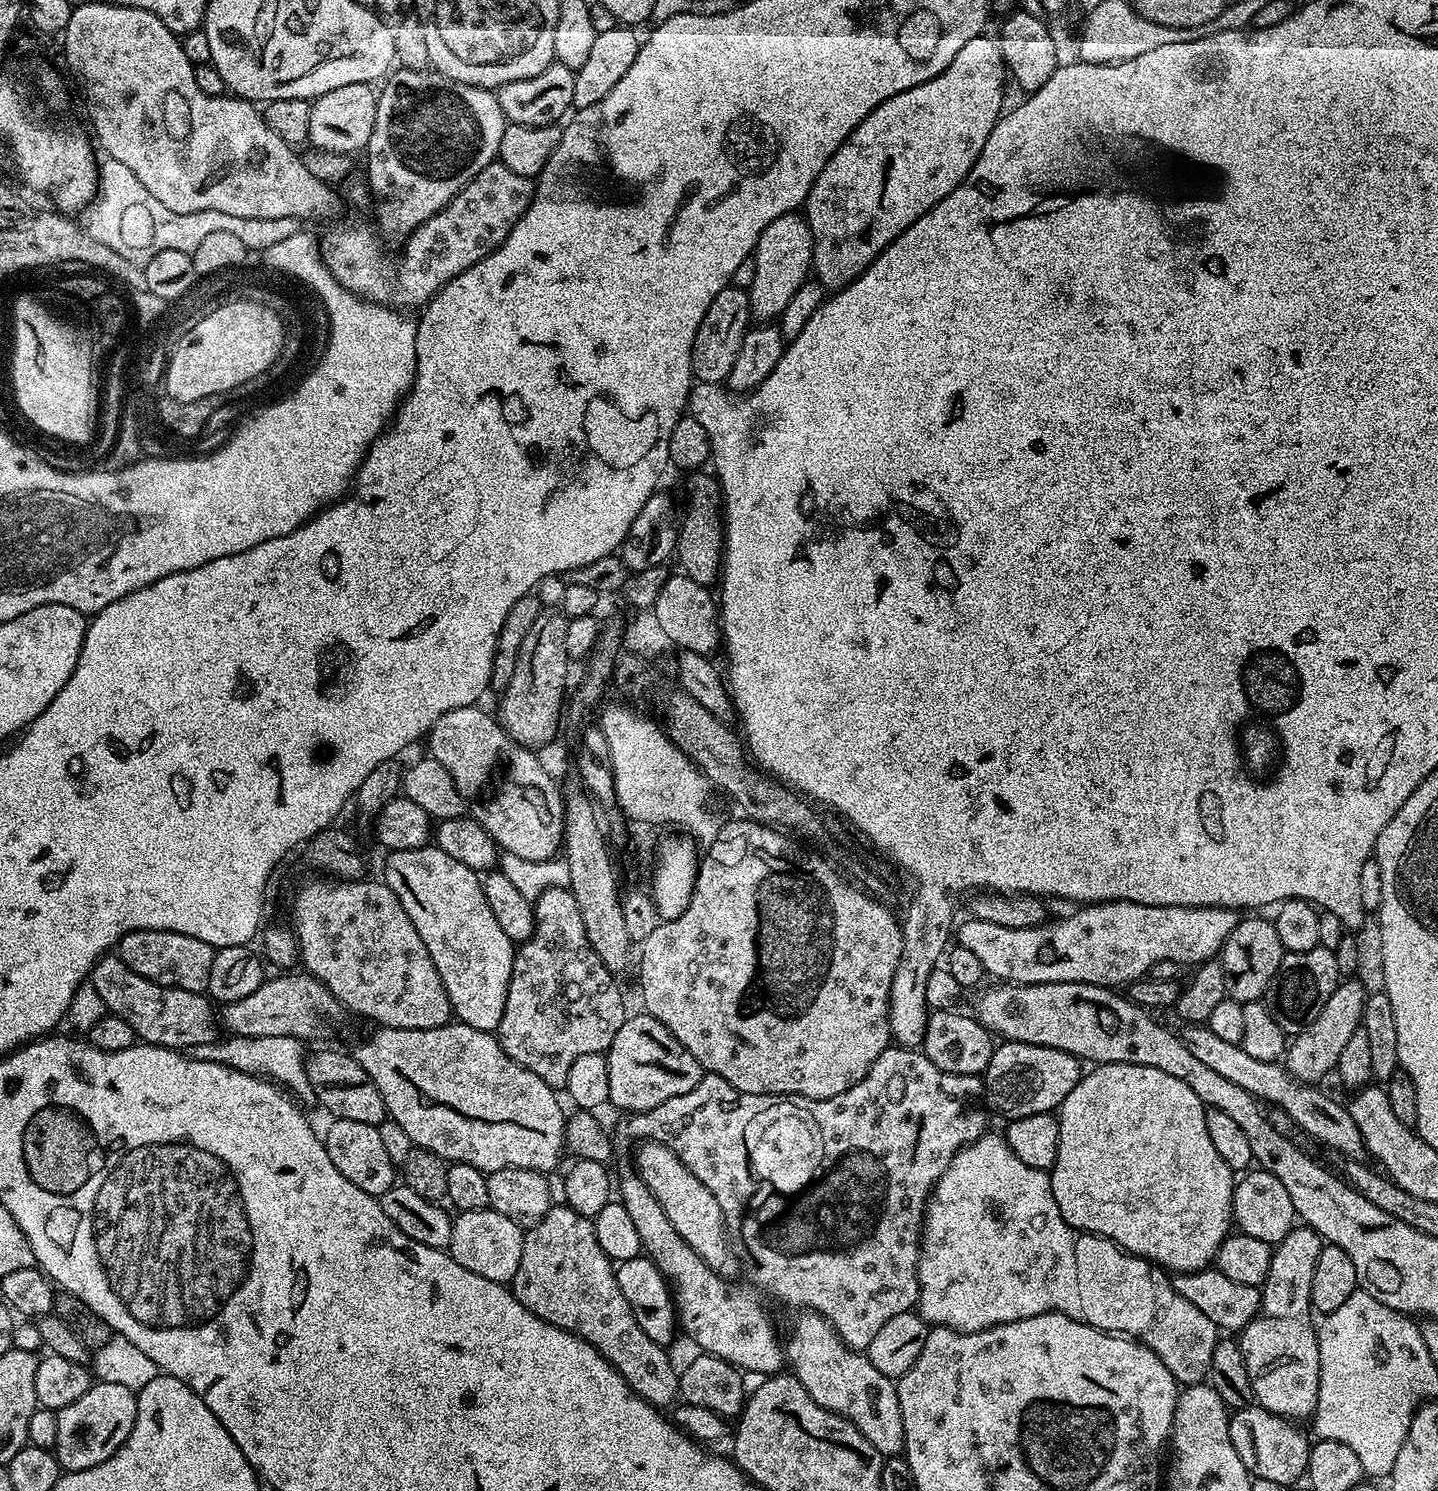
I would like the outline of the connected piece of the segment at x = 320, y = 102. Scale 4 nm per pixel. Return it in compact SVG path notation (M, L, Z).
M351 84L350 86L338 86L338 90L330 90L326 94L316 97L311 101L312 113L310 114L307 143L313 149L321 152L333 152L339 156L357 154L356 152L363 153L370 142L370 134L374 130L377 95L377 89L372 84Z

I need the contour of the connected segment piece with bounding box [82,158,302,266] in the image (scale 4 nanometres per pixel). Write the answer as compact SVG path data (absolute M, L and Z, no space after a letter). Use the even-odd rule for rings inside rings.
M104 158L99 161L98 167L100 183L96 199L84 209L82 224L90 238L98 238L102 246L110 246L110 250L122 254L126 262L143 266L154 258L154 254L162 254L162 250L182 250L190 254L198 250L199 244L208 235L218 234L218 230L226 230L226 234L242 238L250 250L263 250L278 246L278 242L286 242L290 234L302 228L297 218L234 218L234 214L218 214L218 210L178 214L164 206L160 198L150 194L150 190L146 190L146 186L142 186L133 171L122 162Z

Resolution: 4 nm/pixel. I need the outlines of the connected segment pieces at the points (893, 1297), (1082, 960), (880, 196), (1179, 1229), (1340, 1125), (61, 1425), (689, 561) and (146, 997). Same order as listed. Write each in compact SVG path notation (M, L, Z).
M889 1046L889 1048L887 1048L882 1054L878 1054L874 1066L870 1066L870 1070L866 1074L866 1078L862 1078L862 1082L850 1086L850 1090L846 1090L842 1094L834 1094L834 1098L811 1100L805 1096L746 1094L742 1090L730 1086L730 1082L726 1082L726 1078L718 1078L711 1074L704 1074L701 1075L698 1086L694 1086L694 1090L690 1090L678 1098L670 1098L666 1102L654 1106L649 1112L627 1113L627 1115L623 1117L624 1121L620 1124L620 1132L628 1140L636 1140L635 1142L656 1140L662 1146L674 1150L674 1154L678 1154L684 1165L692 1171L694 1178L698 1178L698 1182L705 1184L710 1190L710 1194L714 1194L714 1198L718 1198L718 1206L722 1206L722 1214L724 1215L725 1221L730 1225L733 1233L740 1232L741 1240L744 1242L745 1246L748 1247L748 1252L752 1255L753 1262L757 1264L756 1272L760 1275L761 1282L764 1283L774 1295L781 1296L786 1303L797 1304L797 1309L811 1310L818 1313L819 1316L823 1316L824 1319L831 1324L832 1329L840 1335L840 1341L842 1341L846 1347L853 1350L866 1350L870 1346L870 1342L874 1342L874 1334L878 1334L878 1330L882 1330L882 1326L886 1326L886 1322L890 1322L890 1318L898 1318L898 1314L911 1312L917 1307L920 1298L920 1283L918 1282L918 1274L916 1271L918 1270L918 1258L920 1257L920 1229L924 1223L924 1206L928 1203L928 1197L932 1195L932 1187L938 1182L938 1178L942 1178L942 1174L948 1169L950 1162L956 1157L957 1152L959 1152L960 1149L965 1148L967 1144L973 1144L973 1142L980 1136L985 1135L987 1128L984 1127L988 1124L989 1113L986 1111L986 1105L983 1098L984 1085L980 1076L946 1074L942 1070L938 1070L938 1066L934 1066L934 1062L930 1062L930 1058L926 1058L923 1051L913 1050L903 1046Z
M1114 900L1103 904L1077 907L1073 916L1065 920L1053 919L1033 928L1007 928L994 926L994 922L965 919L965 924L955 929L957 945L971 950L982 962L989 977L1006 984L1049 984L1050 982L1074 982L1097 984L1103 988L1119 989L1119 984L1131 986L1151 973L1154 962L1169 960L1181 966L1198 966L1213 959L1223 948L1226 938L1238 922L1234 908L1187 908L1186 906L1150 906L1135 904L1129 900Z
M988 34L975 36L970 38L970 42L966 42L966 46L962 46L962 50L958 50L954 62L950 62L950 66L946 66L946 70L942 70L942 74L938 74L902 94L894 94L890 98L886 98L886 102L882 102L870 114L866 114L863 122L848 135L844 145L829 158L826 166L822 166L822 174L818 174L808 199L802 205L803 215L806 217L812 231L814 276L824 285L825 289L839 290L847 286L850 281L855 280L860 273L865 272L871 266L874 258L883 248L890 246L890 242L894 242L894 238L898 238L914 222L918 222L918 218L922 218L922 214L926 214L935 204L942 202L942 198L946 198L946 194L950 194L955 190L966 178L966 174L970 174L978 154L982 154L982 150L986 146L986 138L990 138L990 130L994 130L997 120L1005 111L1004 80L1006 81L1006 69L1004 59L1000 53L999 43L993 37L991 40Z
M1102 1064L1088 1071L1058 1109L1058 1158L1050 1175L1062 1218L1071 1228L1111 1240L1125 1252L1143 1256L1169 1273L1209 1267L1234 1224L1234 1173L1210 1142L1205 1104L1186 1082L1150 1066Z
M1184 1024L1181 1029L1178 1035L1186 1050L1190 1050L1190 1054L1194 1054L1194 1058L1199 1058L1204 1065L1210 1066L1210 1070L1222 1074L1222 1078L1227 1078L1229 1082L1242 1086L1242 1090L1246 1090L1265 1105L1281 1108L1283 1112L1290 1114L1297 1129L1301 1133L1305 1132L1310 1139L1341 1152L1348 1160L1365 1159L1364 1139L1357 1123L1348 1112L1347 1103L1339 1104L1334 1097L1319 1092L1316 1089L1319 1087L1297 1080L1283 1063L1271 1064L1258 1062L1258 1058L1250 1058L1250 1054L1246 1054L1246 1050L1240 1045L1218 1038L1218 1034L1214 1034L1214 1030L1210 1030L1207 1024Z
M93 1383L90 1390L86 1390L86 1394L82 1394L82 1398L78 1398L78 1402L70 1402L70 1406L61 1408L56 1413L58 1418L58 1438L56 1439L56 1447L54 1449L56 1460L60 1464L64 1472L77 1472L78 1470L90 1470L90 1466L98 1466L102 1462L106 1462L106 1458L110 1458L122 1446L122 1442L126 1442L126 1438L130 1434L130 1430L134 1426L134 1418L136 1417L136 1393L130 1391L126 1386L114 1386L113 1384Z
M689 471L684 480L684 516L679 517L675 559L680 559L679 571L705 586L717 583L724 555L724 518L720 481L707 471Z
M105 954L100 957L100 961L92 968L90 982L94 990L98 990L99 996L102 997L105 1009L111 1015L121 1019L130 1026L135 1039L145 1044L155 1044L158 1048L175 1048L177 1050L187 1050L195 1044L209 1044L211 1040L217 1039L218 1033L218 1016L212 1007L213 1001L205 993L191 992L190 990L178 990L170 986L158 986L150 982L150 978L142 978L142 974L134 974L122 962L119 955Z

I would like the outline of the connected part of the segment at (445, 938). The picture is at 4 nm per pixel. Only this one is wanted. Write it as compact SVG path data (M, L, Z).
M435 846L388 852L386 858L383 883L394 890L398 902L402 902L402 910L406 910L410 922L414 922L414 930L418 930L422 942L426 942L426 950L430 950L430 958L434 958L434 966L438 966L438 978L442 978L442 986L446 986L455 1019L483 1032L495 1033L502 1022L502 1010L506 1010L516 948L490 910L481 877Z

